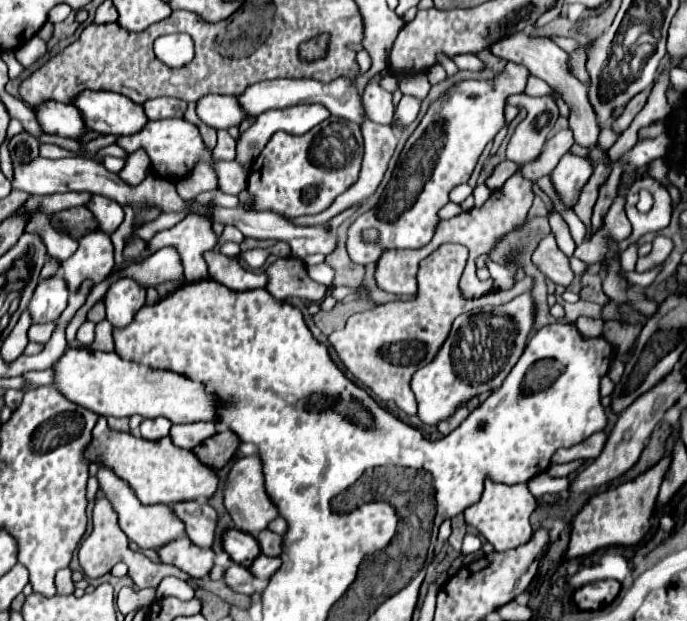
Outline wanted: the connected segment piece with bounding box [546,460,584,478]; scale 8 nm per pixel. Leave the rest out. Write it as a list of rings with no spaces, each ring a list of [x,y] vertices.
[[[580,460],[580,462],[568,462],[568,464],[552,464],[552,466],[546,470],[546,474],[550,474],[552,478],[570,476],[570,474],[574,474],[582,464],[584,464],[584,460]]]

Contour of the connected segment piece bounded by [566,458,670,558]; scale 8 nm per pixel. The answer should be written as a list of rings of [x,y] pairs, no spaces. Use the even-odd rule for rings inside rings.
[[[662,458],[654,468],[640,474],[638,478],[592,496],[588,504],[572,520],[572,534],[570,534],[566,556],[576,558],[608,546],[638,544],[650,528],[650,516],[654,512],[654,502],[656,502],[664,472],[668,470],[668,462],[670,462],[668,458]]]

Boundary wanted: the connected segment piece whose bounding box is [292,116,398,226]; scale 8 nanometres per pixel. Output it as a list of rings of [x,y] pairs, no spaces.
[[[364,116],[364,120],[362,120],[360,128],[362,128],[362,136],[364,136],[364,160],[362,160],[362,172],[360,172],[358,184],[352,186],[352,188],[348,188],[340,198],[336,198],[334,204],[332,204],[328,210],[316,214],[316,216],[302,216],[302,218],[296,218],[296,220],[292,220],[292,222],[296,222],[296,224],[306,224],[306,226],[308,226],[308,224],[320,224],[320,222],[332,220],[332,218],[338,216],[340,212],[344,212],[344,210],[348,210],[348,208],[364,202],[370,194],[374,194],[374,190],[376,190],[378,184],[382,182],[382,176],[384,176],[384,172],[386,172],[386,168],[388,168],[388,160],[390,160],[390,156],[394,154],[394,148],[396,148],[396,142],[398,142],[398,140],[396,140],[396,136],[394,136],[394,132],[392,132],[390,126],[380,126],[380,124],[372,122],[372,120],[368,120],[366,116]]]

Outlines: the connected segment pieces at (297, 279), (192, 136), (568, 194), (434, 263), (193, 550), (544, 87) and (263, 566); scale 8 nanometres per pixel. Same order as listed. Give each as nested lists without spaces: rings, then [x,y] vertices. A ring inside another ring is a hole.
[[[292,256],[278,258],[266,270],[266,274],[270,276],[266,290],[278,300],[296,296],[296,298],[306,298],[310,302],[322,302],[326,296],[326,286],[314,282],[306,274],[306,268],[304,268],[302,260],[298,260],[298,258],[292,258]]]
[[[182,118],[180,120],[154,120],[154,122],[148,122],[140,132],[136,132],[132,136],[122,136],[118,140],[118,146],[122,146],[128,154],[132,154],[138,148],[146,148],[156,174],[160,174],[164,178],[170,178],[170,180],[182,180],[198,162],[212,160],[212,152],[204,148],[198,126],[190,124]]]
[[[564,154],[564,158],[558,162],[558,166],[550,172],[552,186],[560,198],[560,202],[572,210],[578,202],[578,196],[582,192],[582,186],[592,176],[590,162],[586,158],[578,158],[574,154]]]
[[[460,244],[440,246],[436,252],[432,252],[432,256],[428,256],[420,264],[416,298],[406,302],[404,300],[386,302],[372,310],[358,312],[348,318],[344,330],[338,330],[330,336],[334,350],[338,352],[340,360],[354,376],[354,380],[362,388],[370,390],[374,398],[382,402],[394,400],[398,408],[410,416],[416,414],[416,400],[414,392],[410,390],[410,380],[420,366],[436,358],[436,352],[440,350],[440,344],[444,344],[444,340],[448,338],[448,332],[456,316],[482,306],[506,304],[514,296],[528,292],[532,288],[532,280],[522,278],[516,282],[512,290],[492,290],[490,294],[478,300],[464,300],[458,288],[458,280],[466,266],[466,258],[468,250]],[[418,356],[420,356],[420,366],[418,366]]]
[[[180,536],[164,544],[164,548],[158,548],[158,556],[164,564],[172,564],[196,580],[208,576],[214,560],[214,552],[210,548],[192,544],[188,536]]]
[[[530,75],[524,93],[533,96],[544,96],[552,92],[551,87],[541,79]]]
[[[260,554],[260,556],[254,560],[254,566],[250,566],[248,570],[254,572],[254,576],[260,578],[260,580],[268,580],[268,578],[276,572],[276,568],[280,568],[280,562],[282,562],[280,558],[270,558],[270,556]]]

